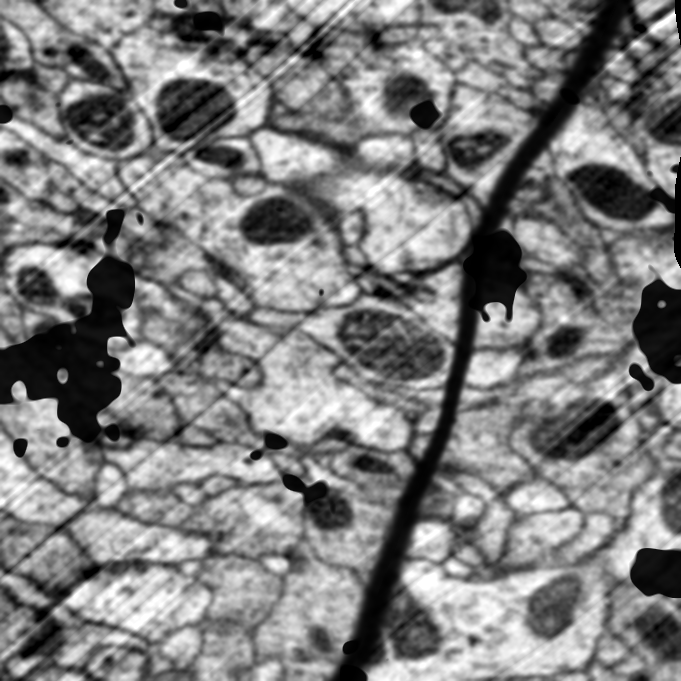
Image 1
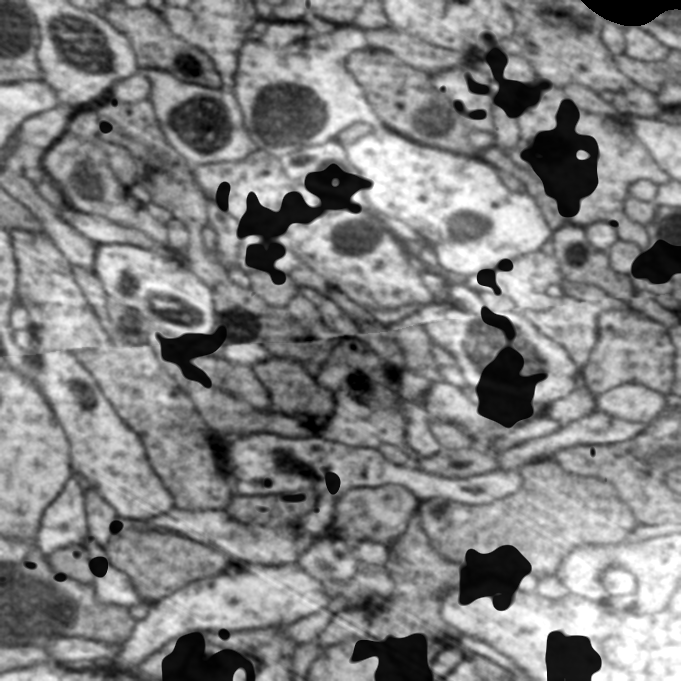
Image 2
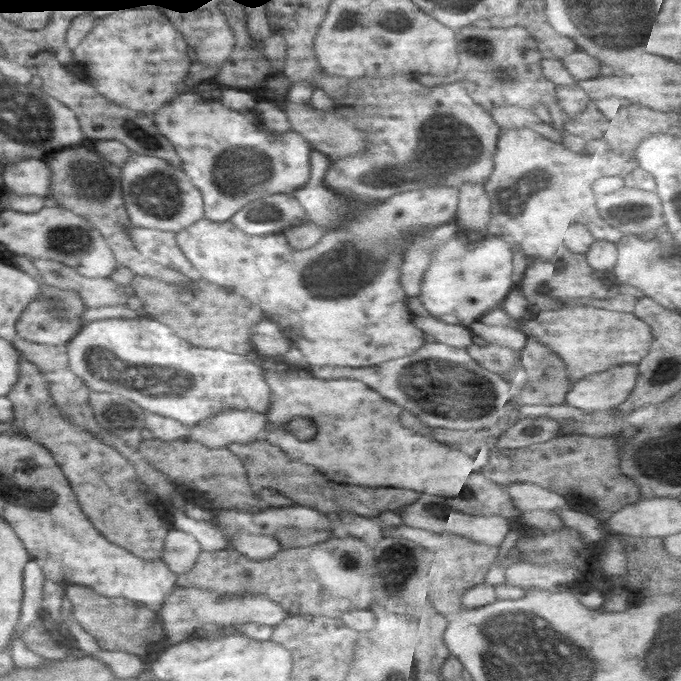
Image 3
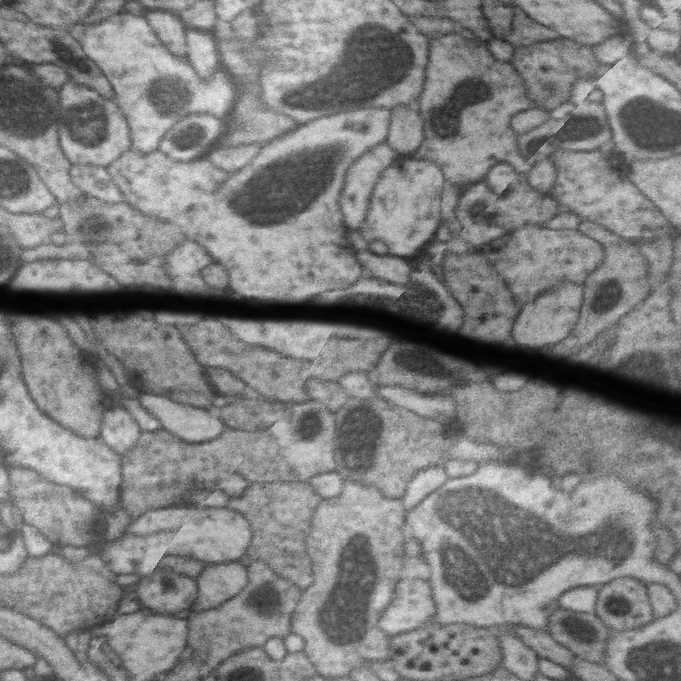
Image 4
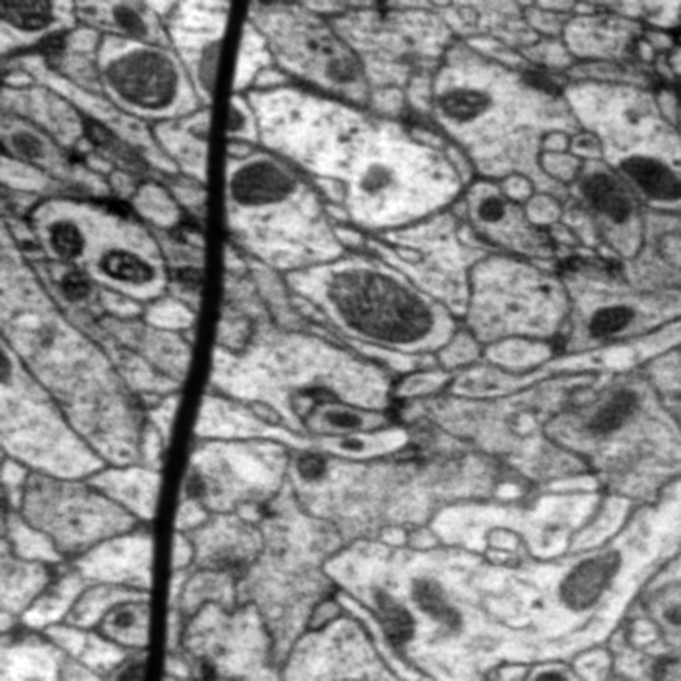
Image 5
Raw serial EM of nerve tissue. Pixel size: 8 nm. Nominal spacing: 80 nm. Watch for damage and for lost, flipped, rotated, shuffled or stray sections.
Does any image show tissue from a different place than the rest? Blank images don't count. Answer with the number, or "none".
none

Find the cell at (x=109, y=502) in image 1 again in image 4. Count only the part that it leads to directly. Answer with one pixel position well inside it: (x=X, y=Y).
(x=119, y=430)

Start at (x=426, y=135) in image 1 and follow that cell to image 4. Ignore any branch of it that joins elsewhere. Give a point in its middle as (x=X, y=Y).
(x=406, y=134)

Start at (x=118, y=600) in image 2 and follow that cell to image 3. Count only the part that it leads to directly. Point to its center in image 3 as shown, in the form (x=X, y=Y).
(x=123, y=665)

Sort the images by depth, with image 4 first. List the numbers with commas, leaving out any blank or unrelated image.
4, 3, 1, 5, 2

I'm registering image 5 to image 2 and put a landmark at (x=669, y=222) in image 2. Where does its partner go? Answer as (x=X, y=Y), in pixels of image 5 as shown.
(x=585, y=173)

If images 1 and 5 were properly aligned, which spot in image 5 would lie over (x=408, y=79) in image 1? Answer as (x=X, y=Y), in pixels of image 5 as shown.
(x=409, y=43)

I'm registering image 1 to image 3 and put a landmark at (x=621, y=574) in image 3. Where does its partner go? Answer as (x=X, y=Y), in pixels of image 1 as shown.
(x=496, y=547)

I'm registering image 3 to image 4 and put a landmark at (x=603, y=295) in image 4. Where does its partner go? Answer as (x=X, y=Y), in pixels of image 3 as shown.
(x=660, y=372)

